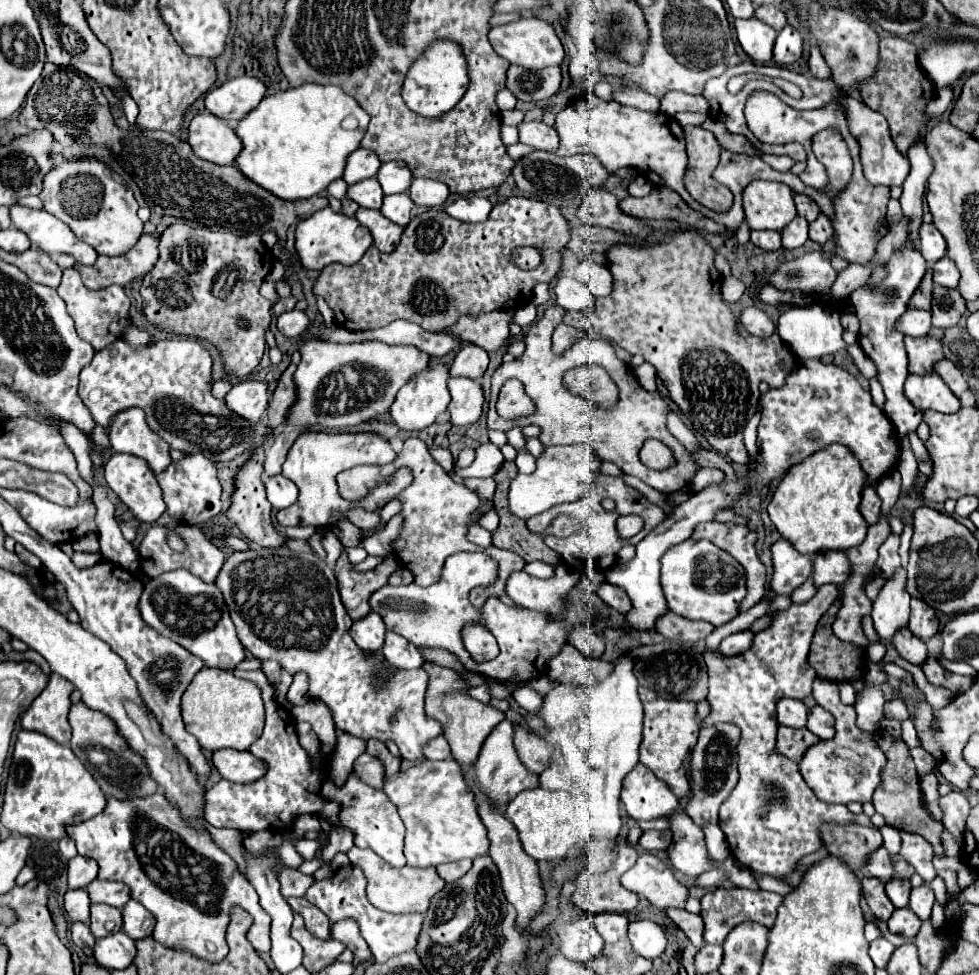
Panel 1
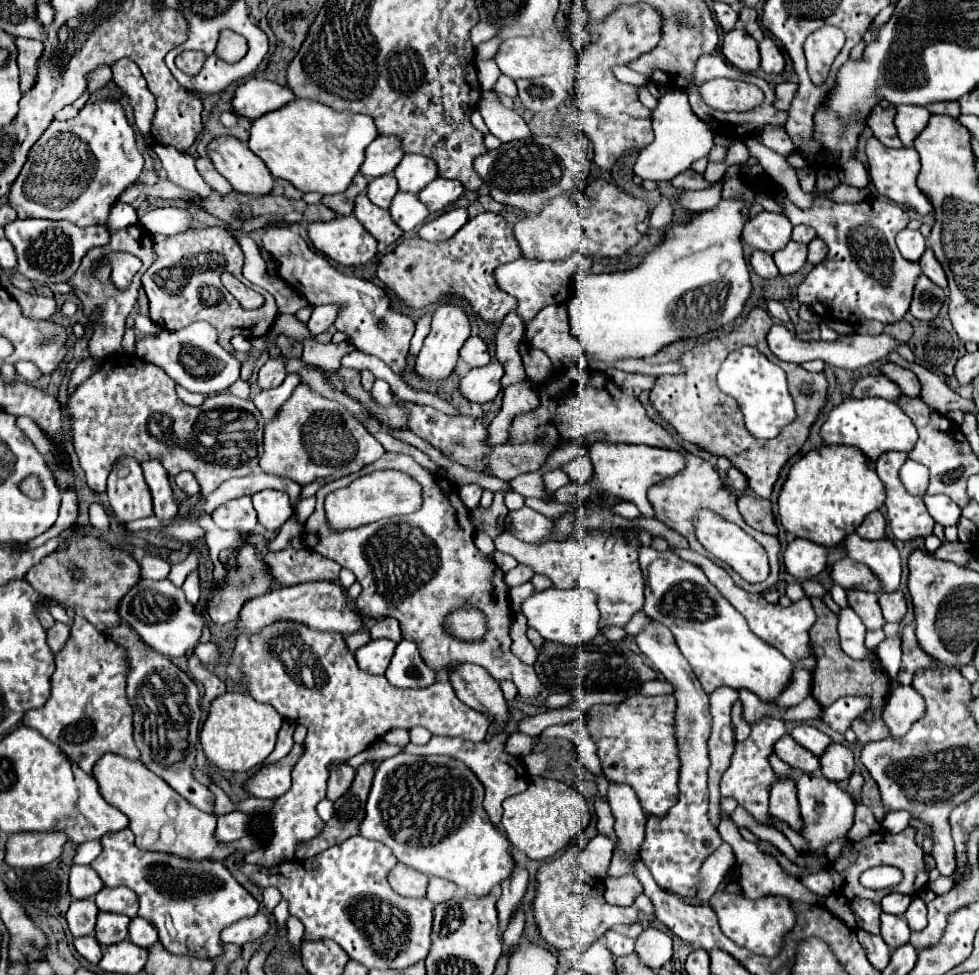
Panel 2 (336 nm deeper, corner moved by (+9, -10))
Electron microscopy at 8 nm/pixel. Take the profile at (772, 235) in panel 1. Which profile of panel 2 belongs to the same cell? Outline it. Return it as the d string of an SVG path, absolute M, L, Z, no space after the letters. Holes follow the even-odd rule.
M753 250L749 262L751 262L751 268L753 268L761 278L775 278L775 276L779 274L779 270L777 270L771 254L767 254L767 252Z

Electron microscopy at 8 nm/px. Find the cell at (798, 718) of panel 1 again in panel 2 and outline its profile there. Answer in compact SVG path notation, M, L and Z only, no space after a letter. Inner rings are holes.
M797 724L789 734L797 744L811 750L815 756L821 756L823 750L831 742L831 738L827 734L823 734L821 730L817 730L815 726L809 726L809 724Z

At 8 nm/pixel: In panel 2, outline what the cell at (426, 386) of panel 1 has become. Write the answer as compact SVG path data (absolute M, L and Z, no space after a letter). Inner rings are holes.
M441 306L435 310L433 314L433 320L431 320L431 332L429 336L425 338L425 344L417 356L417 362L415 362L415 372L427 380L427 382L439 382L439 380L445 380L451 376L455 364L457 364L457 358L459 358L459 348L463 346L463 342L469 338L469 318L467 314L457 308L457 306Z

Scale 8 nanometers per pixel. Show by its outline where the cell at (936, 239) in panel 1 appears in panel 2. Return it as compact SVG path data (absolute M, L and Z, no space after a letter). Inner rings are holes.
M909 228L897 234L897 246L899 246L899 252L911 262L917 262L927 248L923 234L919 230L909 230Z

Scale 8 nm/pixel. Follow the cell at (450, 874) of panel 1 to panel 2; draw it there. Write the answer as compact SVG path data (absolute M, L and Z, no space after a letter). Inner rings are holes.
M429 878L429 888L427 888L427 898L433 902L433 904L441 904L441 902L447 902L453 898L455 894L455 884L443 880L443 878Z

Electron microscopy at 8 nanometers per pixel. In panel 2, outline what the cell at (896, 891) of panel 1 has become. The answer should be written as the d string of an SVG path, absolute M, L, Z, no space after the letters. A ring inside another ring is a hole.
M887 894L881 900L881 908L887 914L905 914L909 902L911 902L911 896L905 896L905 894Z

